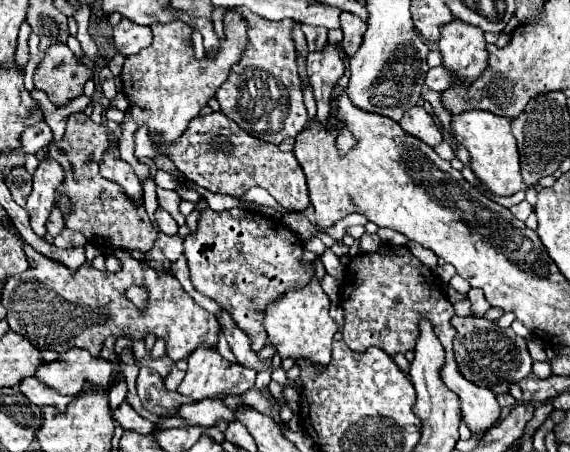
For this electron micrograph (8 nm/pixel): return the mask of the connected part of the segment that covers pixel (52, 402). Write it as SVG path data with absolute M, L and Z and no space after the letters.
M35 378L21 380L19 390L23 396L29 398L29 402L33 402L37 406L55 406L57 410L65 410L67 404L73 400L73 396L61 396L59 392L47 388L45 384L41 384Z

